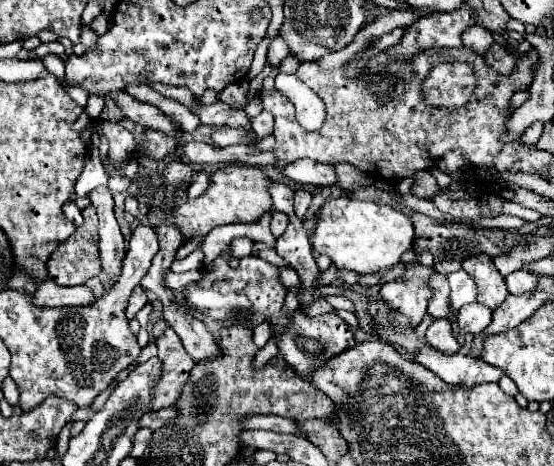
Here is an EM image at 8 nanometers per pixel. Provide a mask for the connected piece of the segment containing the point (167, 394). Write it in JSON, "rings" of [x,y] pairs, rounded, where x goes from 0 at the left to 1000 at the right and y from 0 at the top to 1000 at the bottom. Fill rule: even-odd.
{"rings":[[[300,702],[296,715],[282,727],[282,745],[285,770],[292,779],[292,800],[289,818],[282,822],[282,835],[274,835],[271,882],[314,869],[350,783],[336,749],[325,740],[325,723],[307,702]]]}

